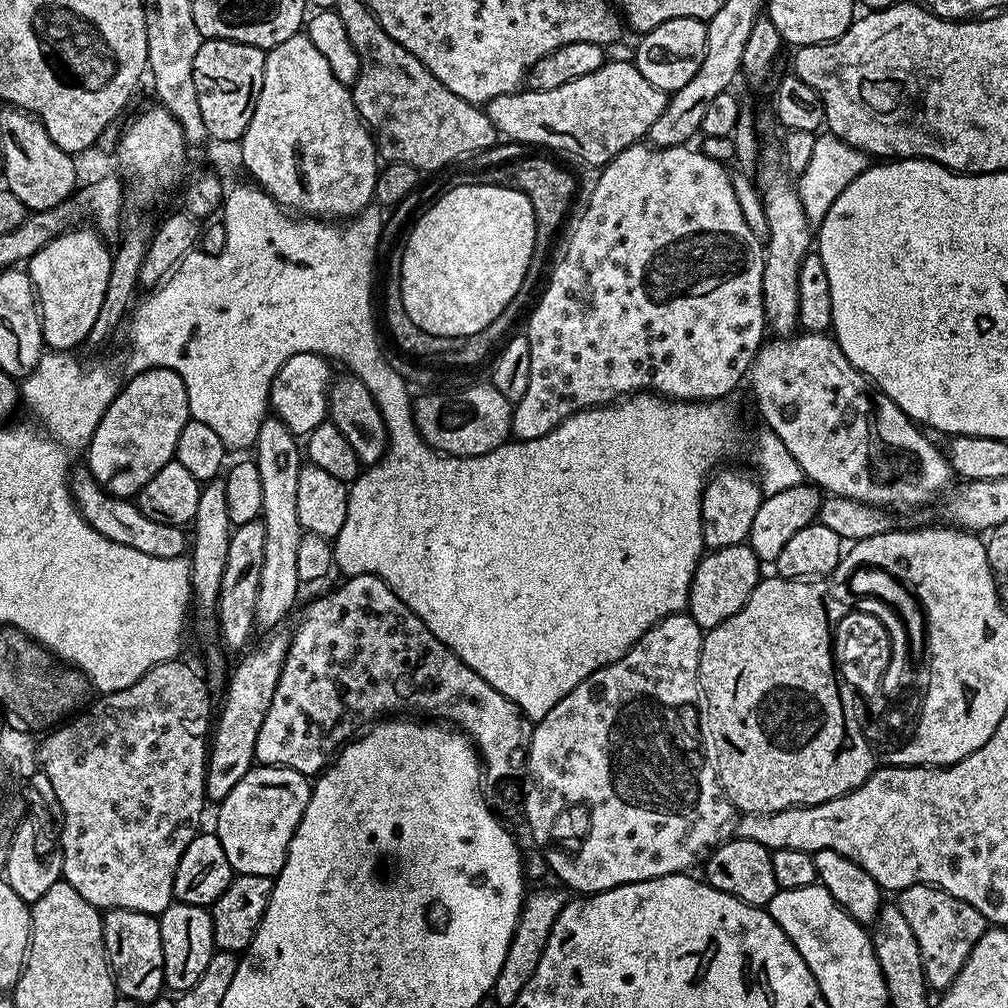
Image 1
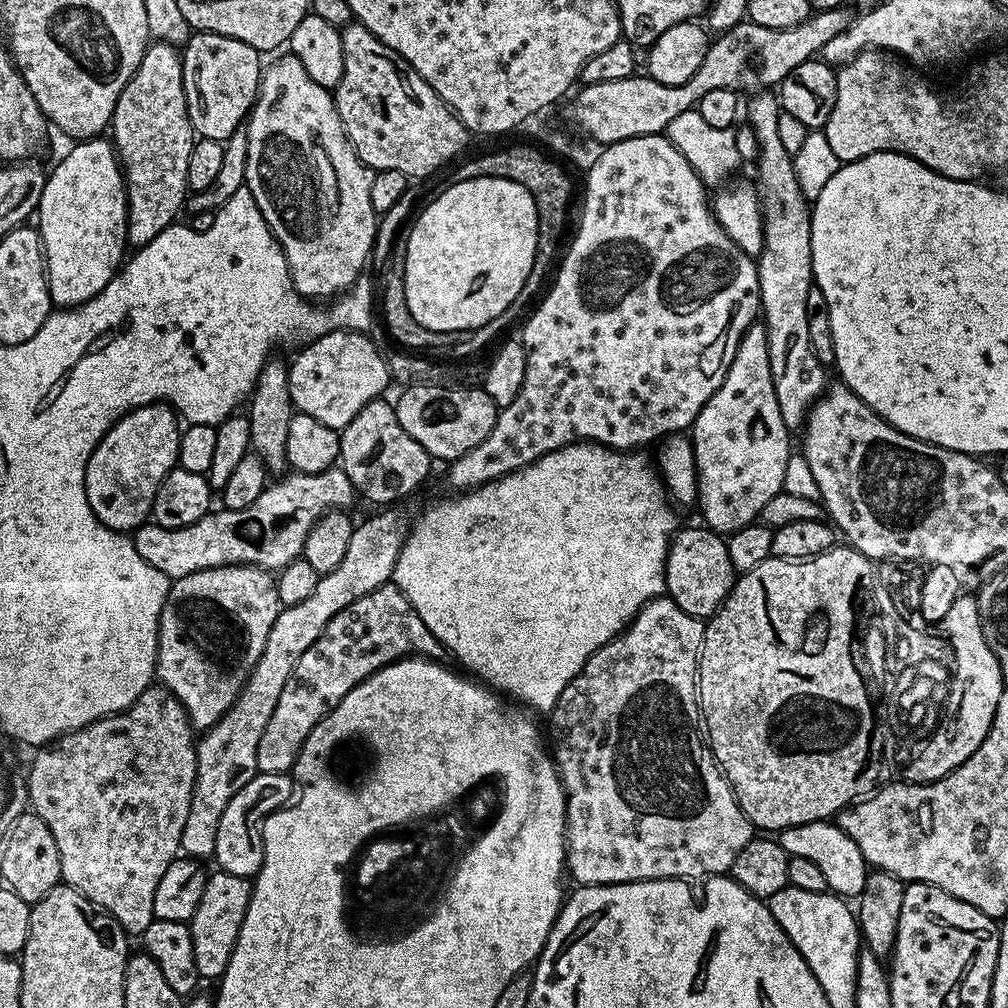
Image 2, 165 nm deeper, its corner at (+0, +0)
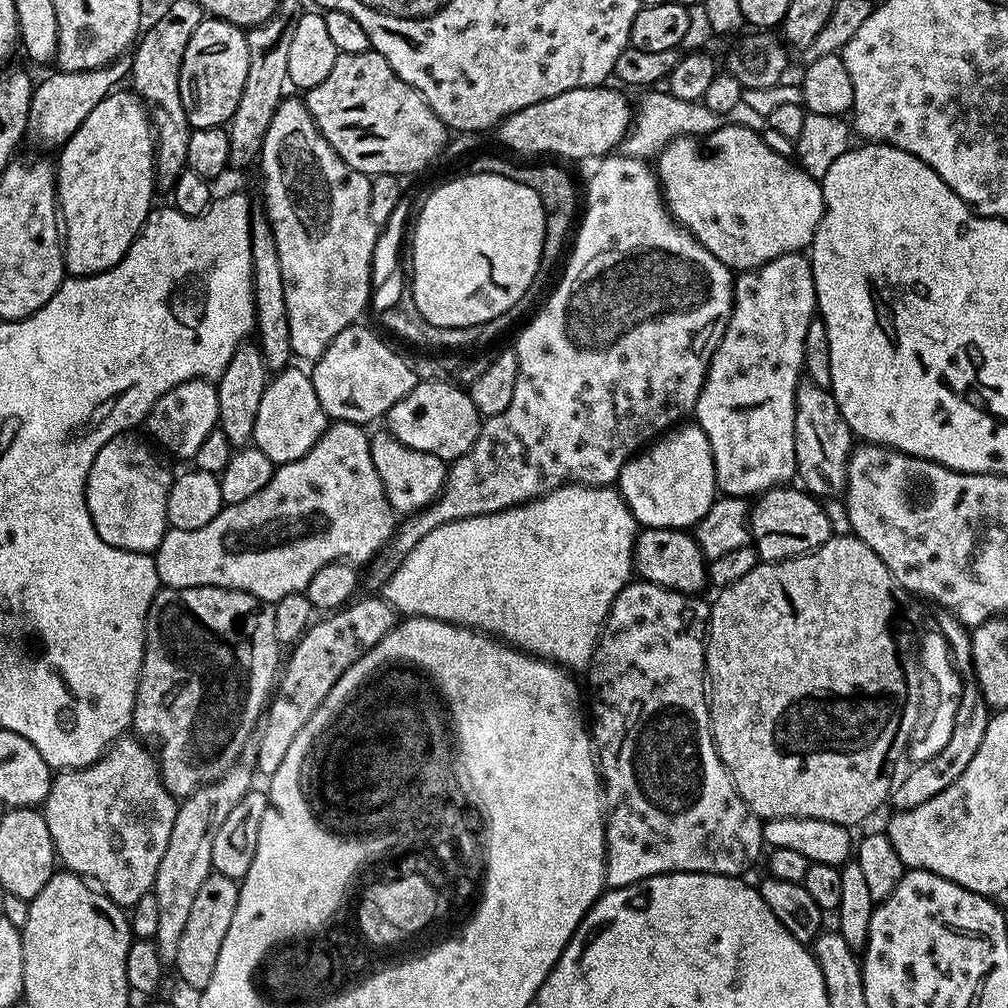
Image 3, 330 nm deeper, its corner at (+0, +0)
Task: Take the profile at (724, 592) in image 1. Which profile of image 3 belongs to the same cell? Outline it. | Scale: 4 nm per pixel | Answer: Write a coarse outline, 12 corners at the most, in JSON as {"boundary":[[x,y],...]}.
{"boundary":[[691,531],[636,533],[634,572],[703,593],[708,566]]}

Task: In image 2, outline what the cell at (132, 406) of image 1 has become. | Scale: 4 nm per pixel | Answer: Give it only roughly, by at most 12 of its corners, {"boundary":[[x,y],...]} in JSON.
{"boundary":[[126,413],[86,466],[90,510],[132,534],[177,467],[177,413]]}

